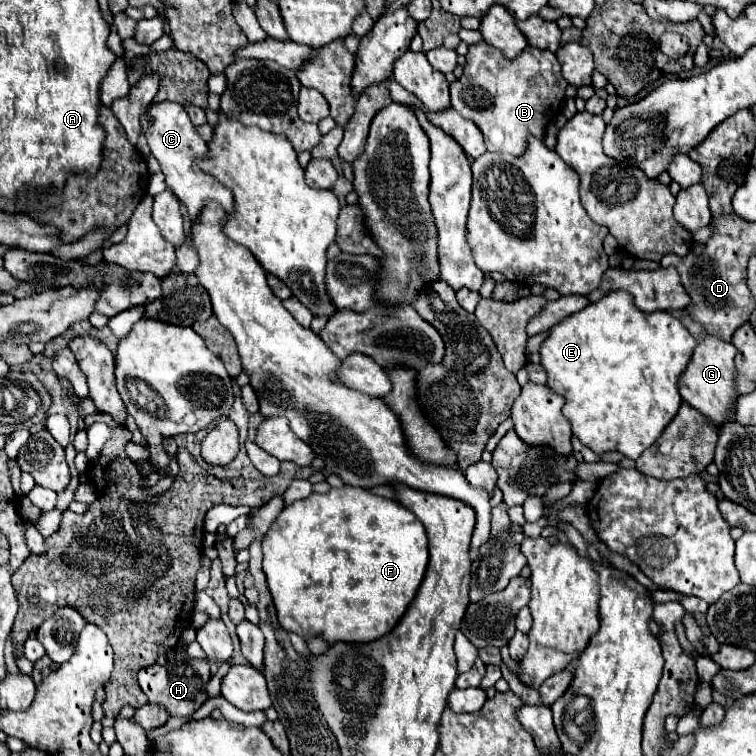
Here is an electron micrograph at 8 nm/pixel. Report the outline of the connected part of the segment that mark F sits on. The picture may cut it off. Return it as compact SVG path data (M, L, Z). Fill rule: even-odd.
M341 487L341 489L331 489L329 493L321 495L321 493L311 493L307 499L295 501L293 505L285 507L279 517L273 521L271 529L267 531L267 535L263 537L265 549L265 561L263 561L263 573L267 577L267 585L277 609L277 619L281 629L289 631L289 633L297 633L299 637L323 637L327 643L371 643L383 635L387 635L397 621L401 619L401 615L405 613L405 609L409 607L409 603L413 601L421 579L425 575L427 569L427 561L429 561L429 549L427 549L427 535L425 535L425 527L423 523L411 513L407 511L403 505L399 505L393 499L385 499L385 497L377 497L367 489L359 489L359 487Z

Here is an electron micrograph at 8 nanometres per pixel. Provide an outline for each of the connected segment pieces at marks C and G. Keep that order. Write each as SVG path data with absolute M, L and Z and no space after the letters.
M169 101L151 103L145 109L145 115L149 119L149 127L143 131L143 135L147 139L151 155L159 161L167 185L175 191L177 199L185 203L191 221L197 219L197 215L201 213L201 209L203 209L207 199L213 199L213 201L221 203L221 207L225 211L229 211L233 207L231 191L227 187L223 187L213 175L201 171L201 167L195 163L195 157L205 157L207 143L195 133L195 127L193 127L191 119L187 117L183 105L169 103Z
M681 317L679 321L689 329L689 333L693 333L693 337L697 341L697 347L693 349L691 361L689 361L687 369L683 371L683 375L679 377L679 393L691 407L701 411L715 425L719 425L725 421L729 407L731 407L733 399L737 397L737 393L735 393L735 365L733 365L737 349L731 343L725 343L723 339L709 335L691 317Z

